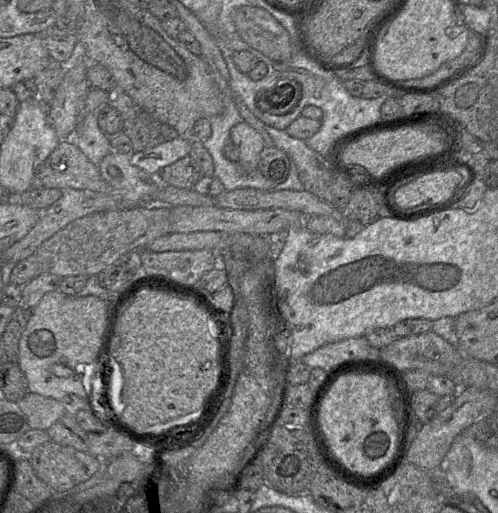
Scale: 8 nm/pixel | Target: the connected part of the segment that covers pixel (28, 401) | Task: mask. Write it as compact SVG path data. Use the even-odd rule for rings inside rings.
M28 392L17 402L31 429L47 431L66 411L61 400Z

